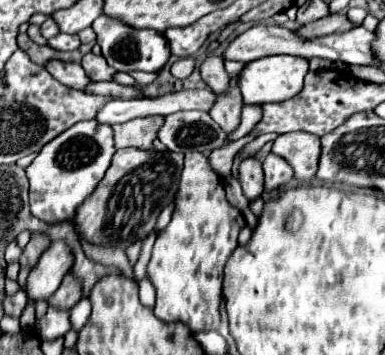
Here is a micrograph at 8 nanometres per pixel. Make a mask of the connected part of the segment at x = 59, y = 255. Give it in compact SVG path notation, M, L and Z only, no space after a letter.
M53 241L27 279L29 299L37 301L51 297L59 289L63 277L71 271L73 261L71 247L65 241Z

